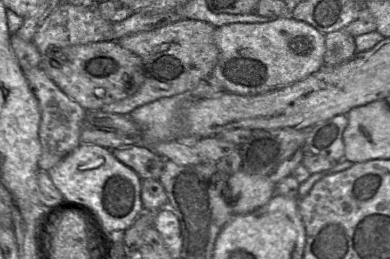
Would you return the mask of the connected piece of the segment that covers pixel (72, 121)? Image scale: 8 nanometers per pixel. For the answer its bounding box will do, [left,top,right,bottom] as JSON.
[23,66,87,172]

